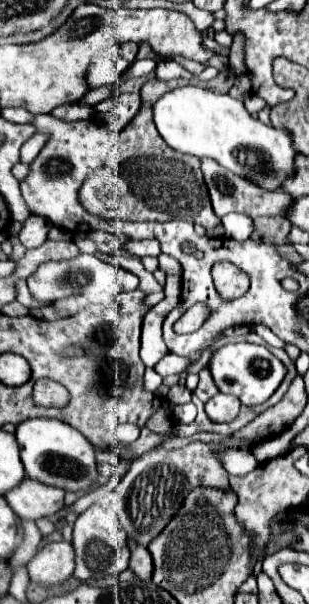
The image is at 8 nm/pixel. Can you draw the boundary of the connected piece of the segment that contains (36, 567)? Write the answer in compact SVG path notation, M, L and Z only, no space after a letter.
M69 541L45 543L27 565L31 581L49 587L63 583L75 569L75 551Z

